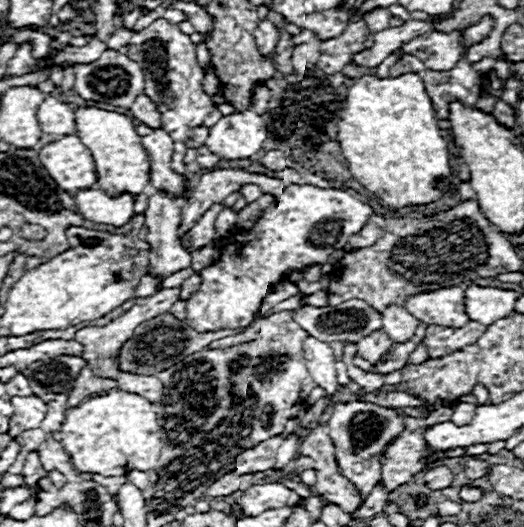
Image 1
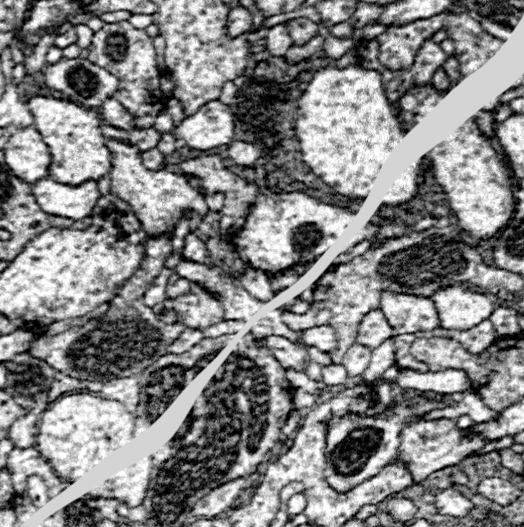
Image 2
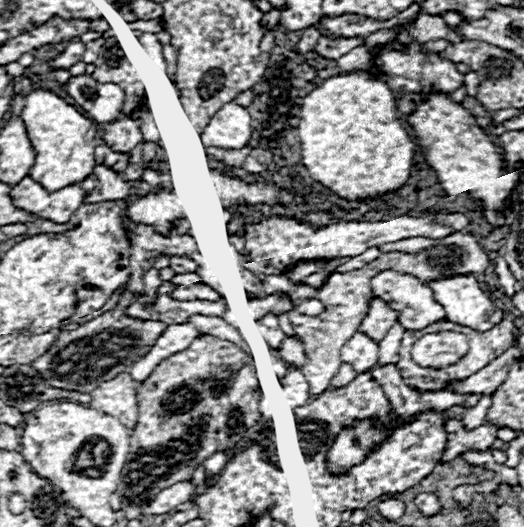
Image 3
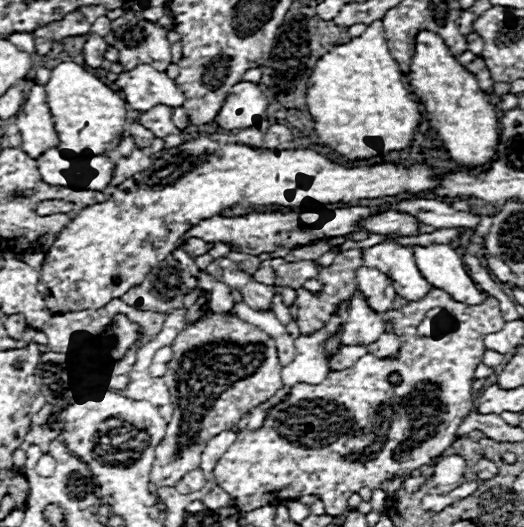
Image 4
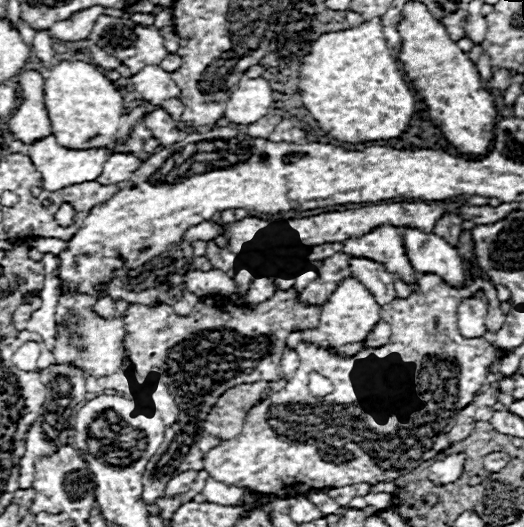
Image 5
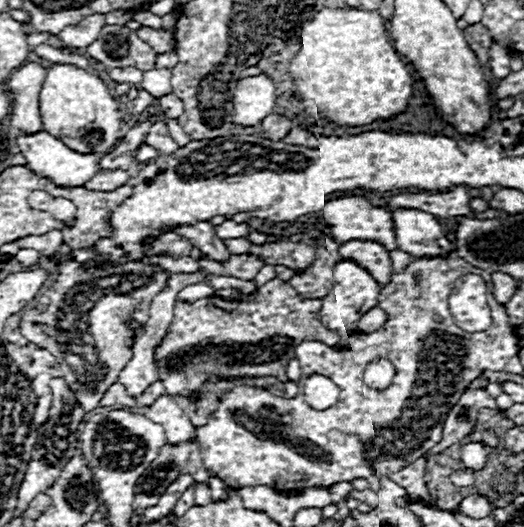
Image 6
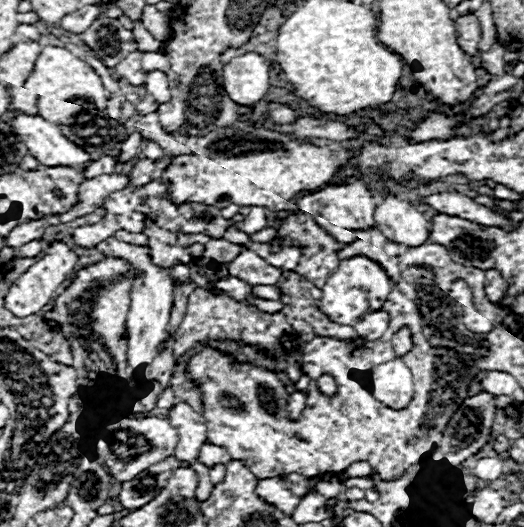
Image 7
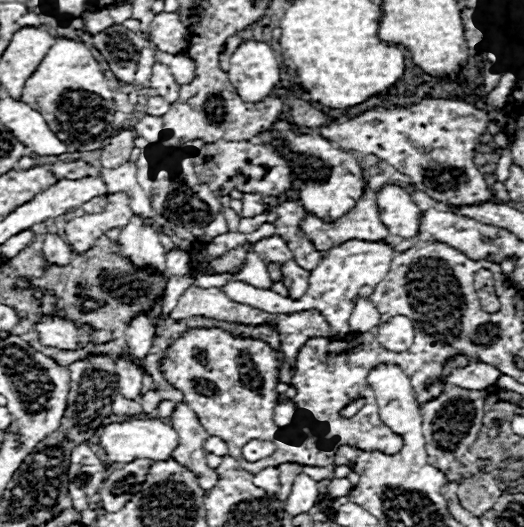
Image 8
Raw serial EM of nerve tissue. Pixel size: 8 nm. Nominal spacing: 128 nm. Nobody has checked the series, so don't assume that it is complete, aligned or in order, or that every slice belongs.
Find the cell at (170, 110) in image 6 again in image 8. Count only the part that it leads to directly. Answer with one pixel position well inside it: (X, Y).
(162, 81)

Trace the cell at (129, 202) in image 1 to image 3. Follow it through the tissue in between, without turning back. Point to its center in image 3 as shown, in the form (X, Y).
(28, 196)

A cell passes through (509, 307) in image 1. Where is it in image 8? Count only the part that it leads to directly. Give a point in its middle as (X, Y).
(397, 212)

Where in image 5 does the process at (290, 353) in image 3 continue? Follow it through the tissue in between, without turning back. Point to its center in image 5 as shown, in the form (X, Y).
(263, 289)

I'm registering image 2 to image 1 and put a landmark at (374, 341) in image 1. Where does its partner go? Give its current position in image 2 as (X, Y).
(354, 360)

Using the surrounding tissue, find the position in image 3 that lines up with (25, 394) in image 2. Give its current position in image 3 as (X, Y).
(8, 398)

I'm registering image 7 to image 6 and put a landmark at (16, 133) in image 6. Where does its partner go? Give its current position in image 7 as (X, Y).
(24, 130)

